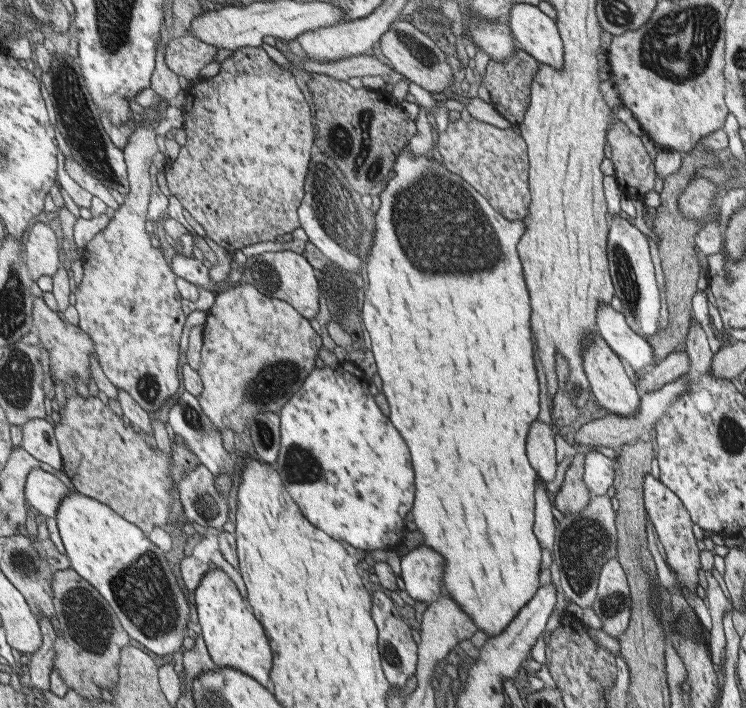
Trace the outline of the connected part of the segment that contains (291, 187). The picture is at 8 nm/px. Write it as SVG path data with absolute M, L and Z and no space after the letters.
M242 47L234 50L220 63L216 75L209 77L209 79L199 78L199 84L187 88L187 102L181 109L184 118L182 128L186 134L185 144L179 147L177 157L174 160L168 160L165 164L163 172L165 182L168 192L177 198L182 208L185 208L193 220L203 228L205 236L230 254L243 246L249 246L249 244L257 244L257 242L265 242L266 240L274 241L277 236L289 234L295 228L300 227L299 215L296 210L302 201L303 178L307 174L307 162L309 162L311 144L313 144L313 128L311 128L311 114L309 114L307 102L303 100L291 73L292 71L283 70L275 62L271 62L260 47Z

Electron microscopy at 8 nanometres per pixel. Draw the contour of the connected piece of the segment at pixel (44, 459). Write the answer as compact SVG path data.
M35 418L23 426L22 448L42 463L50 464L56 470L64 470L64 458L56 438L55 424L43 418Z

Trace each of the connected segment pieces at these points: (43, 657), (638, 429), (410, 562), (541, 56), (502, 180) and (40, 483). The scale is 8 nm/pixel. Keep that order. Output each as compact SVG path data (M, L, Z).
M41 616L37 620L39 622L39 631L43 634L43 646L32 654L32 659L29 662L31 670L29 670L31 687L44 692L49 691L52 687L51 673L54 671L55 657L55 630L51 627L51 622L45 616Z
M682 376L675 381L663 385L663 387L652 392L640 393L640 404L637 412L631 416L619 416L608 413L602 418L582 421L581 427L573 434L573 446L585 445L588 447L607 447L613 450L619 450L634 443L638 443L638 437L641 434L649 434L651 428L654 428L656 420L665 415L667 407L679 397L679 394L685 393L687 380Z
M427 546L409 550L400 558L404 590L408 596L419 602L433 602L444 594L442 588L443 558L431 552Z
M513 3L508 11L509 30L514 38L521 45L521 50L532 56L539 64L549 65L555 70L562 67L561 62L561 40L557 34L559 28L555 28L555 23L551 18L547 18L539 8L535 8L529 3Z
M470 118L467 123L462 119L447 123L444 132L438 132L437 143L434 152L438 161L452 174L459 175L464 182L471 185L481 195L488 199L489 203L497 208L505 218L522 220L528 213L530 203L530 192L528 191L528 155L527 144L520 134L515 134L512 129L495 128L490 124L479 122Z
M42 467L34 468L28 476L26 497L29 506L45 517L57 517L62 500L72 491Z

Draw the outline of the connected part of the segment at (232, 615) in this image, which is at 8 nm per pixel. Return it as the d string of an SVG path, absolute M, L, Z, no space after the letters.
M217 568L207 571L194 588L193 599L207 654L217 669L229 667L240 670L251 678L257 678L261 686L269 686L269 690L273 690L269 680L271 650L267 638L261 624L253 618L249 604L241 598L229 576Z

